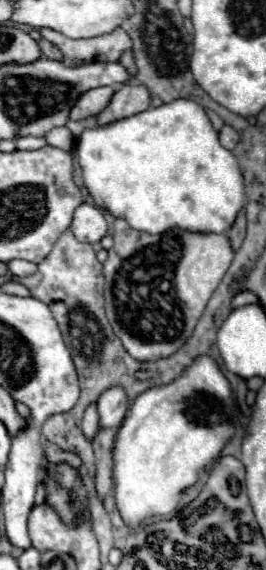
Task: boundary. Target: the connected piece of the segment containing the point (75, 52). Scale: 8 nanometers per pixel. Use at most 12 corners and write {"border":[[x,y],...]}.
{"border":[[122,27],[92,39],[68,39],[52,29],[40,35],[80,61],[118,61],[132,47]]}

